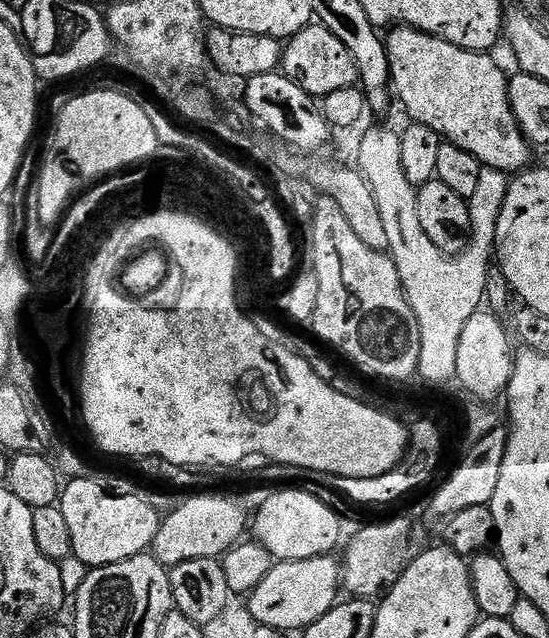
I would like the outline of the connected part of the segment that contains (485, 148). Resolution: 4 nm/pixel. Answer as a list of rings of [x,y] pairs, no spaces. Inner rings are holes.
[[[394,26],[385,38],[385,51],[389,57],[391,86],[395,98],[405,105],[412,121],[435,128],[439,136],[463,152],[471,152],[481,161],[482,167],[490,166],[504,172],[521,172],[530,165],[531,147],[515,120],[515,112],[509,99],[509,78],[489,52],[464,50],[442,38],[425,34],[410,26]]]

